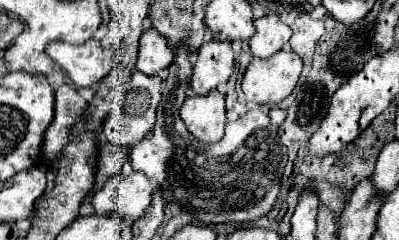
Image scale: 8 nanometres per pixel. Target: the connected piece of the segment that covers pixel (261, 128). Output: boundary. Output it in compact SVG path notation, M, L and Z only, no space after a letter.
M182 46L182 50L174 50L174 64L168 68L154 132L130 150L132 168L144 172L152 186L164 192L168 204L178 204L204 224L244 224L264 218L276 206L288 160L288 148L282 144L278 128L272 126L268 114L254 108L226 124L222 142L206 146L196 142L178 114L190 76L192 50Z

